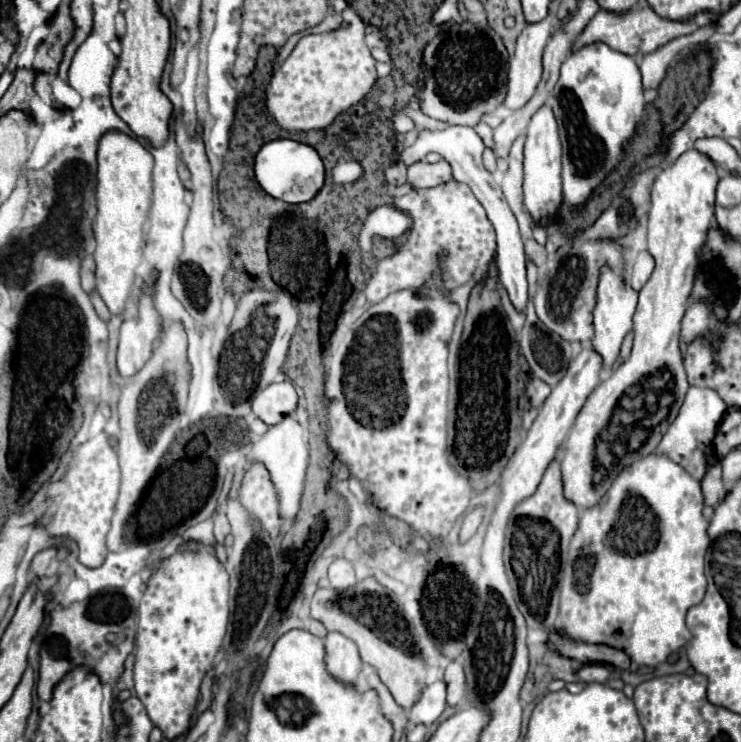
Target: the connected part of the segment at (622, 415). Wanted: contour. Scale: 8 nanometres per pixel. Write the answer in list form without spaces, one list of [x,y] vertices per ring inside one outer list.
[[[692,148],[664,166],[652,186],[648,252],[654,256],[656,268],[640,290],[632,354],[590,394],[562,450],[564,498],[578,508],[596,506],[624,466],[632,466],[636,458],[656,450],[690,388],[678,346],[680,320],[690,300],[698,252],[706,242],[708,230],[717,226],[714,197],[718,180],[716,164]]]

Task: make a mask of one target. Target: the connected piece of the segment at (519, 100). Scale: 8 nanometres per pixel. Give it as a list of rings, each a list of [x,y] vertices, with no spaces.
[[[554,10],[542,22],[528,24],[518,38],[516,54],[510,58],[506,94],[506,102],[510,102],[510,108],[514,110],[522,108],[536,92],[542,76],[542,54],[552,32],[552,22],[556,22]]]

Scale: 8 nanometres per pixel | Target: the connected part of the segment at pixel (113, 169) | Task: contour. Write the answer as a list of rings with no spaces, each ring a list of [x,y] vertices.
[[[108,130],[98,144],[98,174],[96,174],[96,290],[112,314],[122,314],[130,300],[136,268],[142,262],[142,224],[146,222],[152,204],[152,170],[154,158],[150,150],[136,138]]]

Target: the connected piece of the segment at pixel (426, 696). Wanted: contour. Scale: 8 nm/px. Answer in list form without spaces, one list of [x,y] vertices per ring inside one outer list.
[[[434,682],[422,690],[420,698],[410,708],[408,724],[410,726],[416,726],[416,724],[430,726],[440,718],[444,708],[446,708],[446,684]]]

